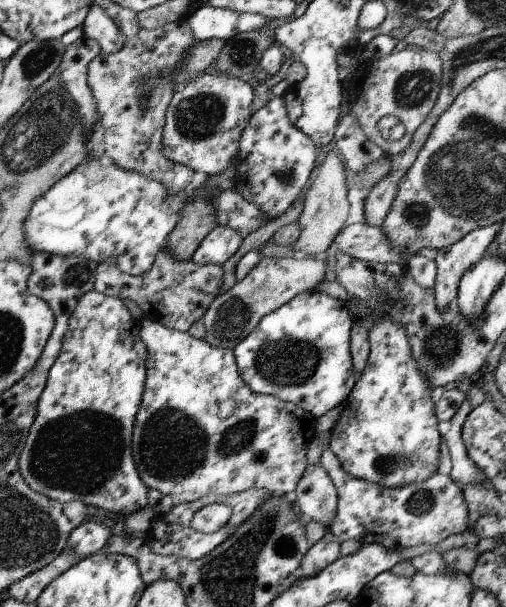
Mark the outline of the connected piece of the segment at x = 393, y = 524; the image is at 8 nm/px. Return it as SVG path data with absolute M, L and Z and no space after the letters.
M329 447L322 451L319 465L332 479L338 493L336 516L328 532L335 534L339 543L355 539L361 544L379 544L388 550L399 551L425 543L437 545L449 535L469 529L464 491L457 487L447 470L439 471L422 482L384 488L346 474Z

